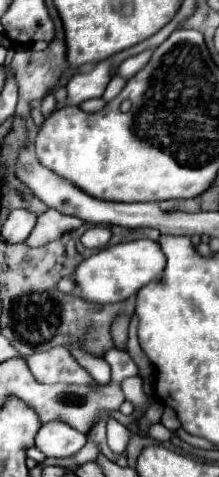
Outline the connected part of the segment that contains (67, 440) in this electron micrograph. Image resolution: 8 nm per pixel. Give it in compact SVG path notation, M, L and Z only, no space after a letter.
M63 422L43 424L35 436L35 446L51 458L69 458L75 456L87 442L87 436L71 430Z

